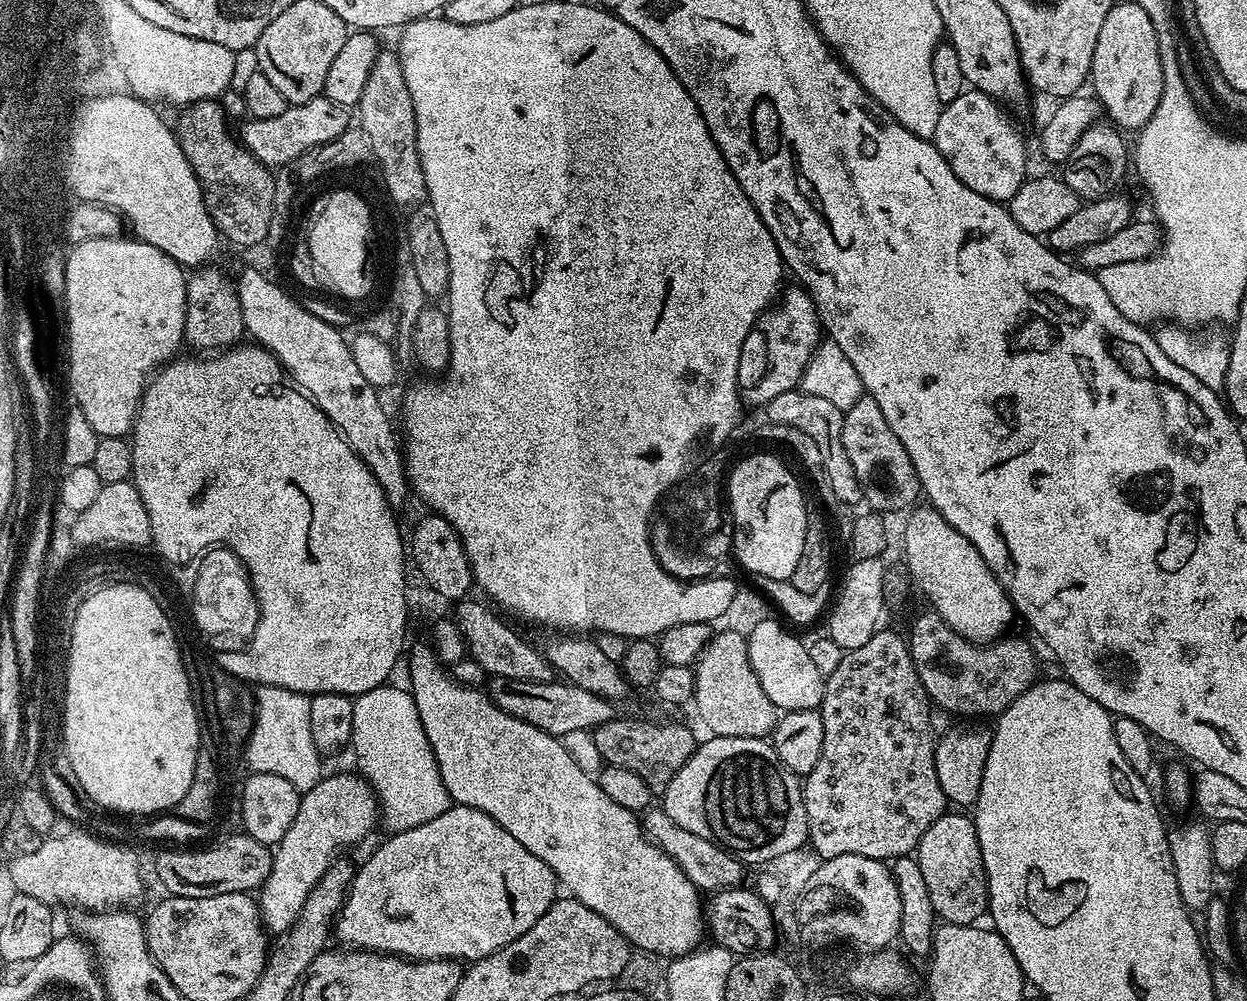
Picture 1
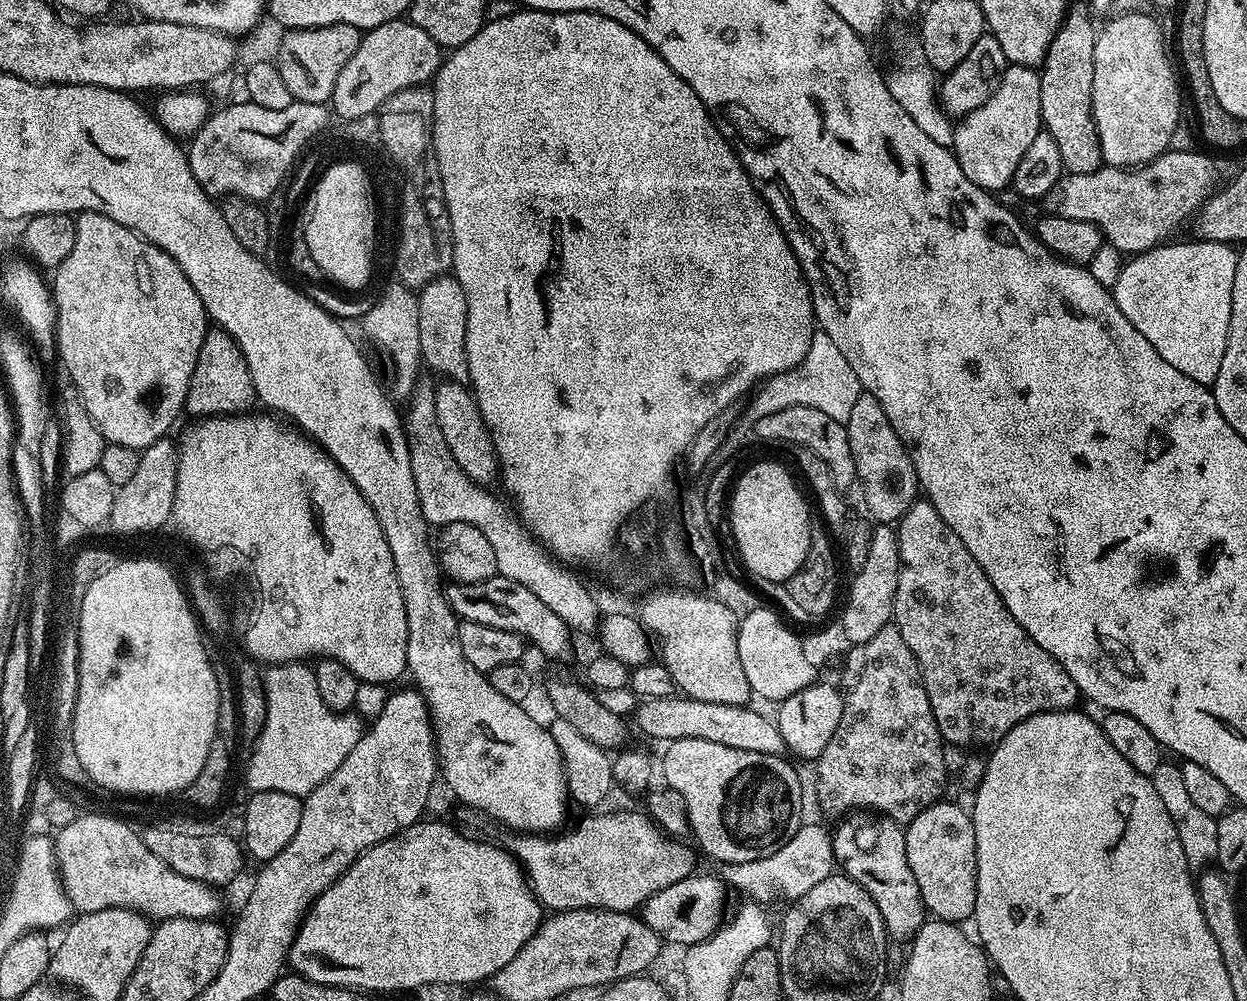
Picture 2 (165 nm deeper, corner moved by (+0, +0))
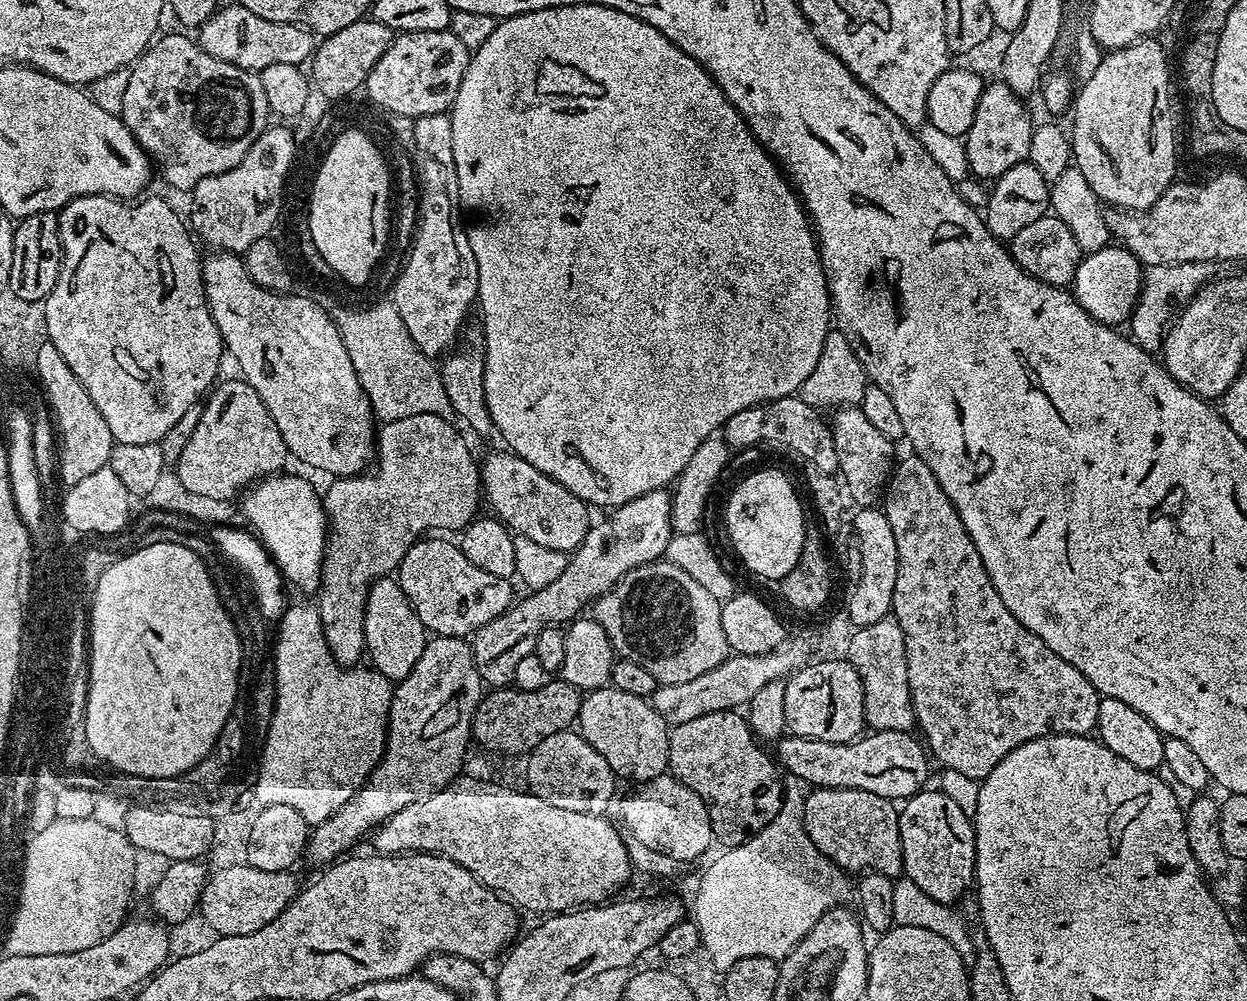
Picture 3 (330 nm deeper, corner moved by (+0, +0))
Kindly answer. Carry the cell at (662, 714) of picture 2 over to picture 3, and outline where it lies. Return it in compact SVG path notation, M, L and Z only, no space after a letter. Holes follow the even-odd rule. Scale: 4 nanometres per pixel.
M872 730L843 744L784 734L775 741L774 756L787 775L789 772L790 775L805 780L812 788L866 790L893 802L903 802L921 791L928 780L930 756L925 745L914 737L912 732Z

